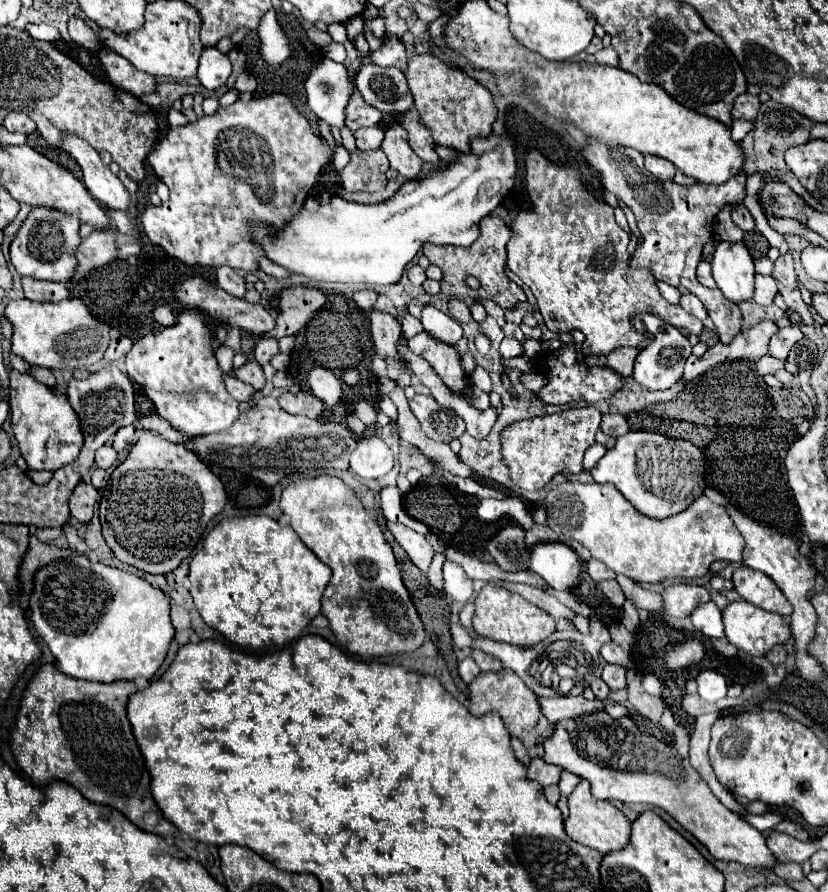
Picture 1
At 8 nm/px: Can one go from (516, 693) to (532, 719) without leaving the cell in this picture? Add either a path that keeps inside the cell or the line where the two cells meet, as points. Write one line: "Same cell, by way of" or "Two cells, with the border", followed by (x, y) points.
Same cell, by way of (529, 702)

